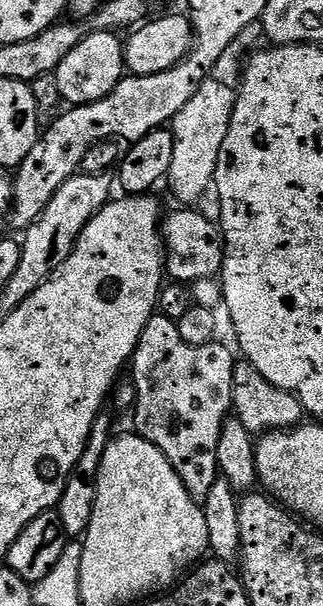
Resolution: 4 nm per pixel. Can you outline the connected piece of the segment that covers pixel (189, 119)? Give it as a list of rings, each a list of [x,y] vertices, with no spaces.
[[[210,77],[203,81],[203,85],[199,85],[199,93],[195,93],[195,97],[191,97],[191,101],[187,101],[187,105],[183,105],[183,109],[179,114],[173,118],[173,122],[171,124],[171,130],[173,132],[173,140],[175,141],[175,157],[171,157],[171,169],[169,170],[167,176],[167,184],[169,183],[169,187],[173,190],[173,195],[178,199],[178,204],[181,205],[193,205],[197,198],[200,197],[201,194],[204,193],[205,190],[210,190],[211,184],[214,182],[216,173],[217,173],[217,162],[219,161],[219,149],[223,149],[223,141],[227,141],[227,129],[231,125],[231,117],[233,116],[233,106],[235,105],[235,101],[237,100],[237,96],[235,94],[234,88],[231,86],[228,87],[225,83],[220,83],[217,80],[217,77]]]

